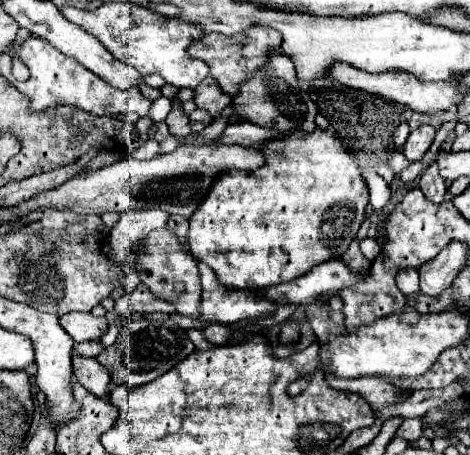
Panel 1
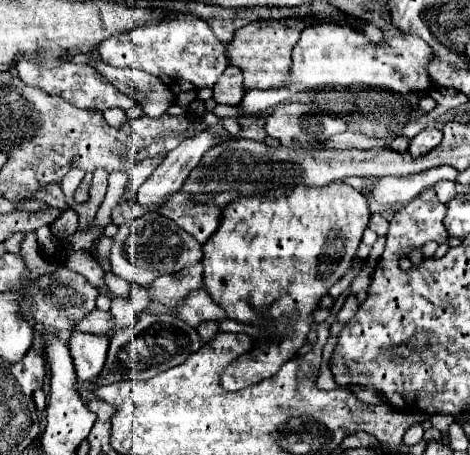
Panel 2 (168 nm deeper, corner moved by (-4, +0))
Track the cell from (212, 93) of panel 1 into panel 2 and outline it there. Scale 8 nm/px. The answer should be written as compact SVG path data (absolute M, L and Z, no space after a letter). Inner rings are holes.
M226 67L226 73L222 73L222 77L214 85L214 99L216 103L238 105L244 97L244 91L242 71L238 67Z

